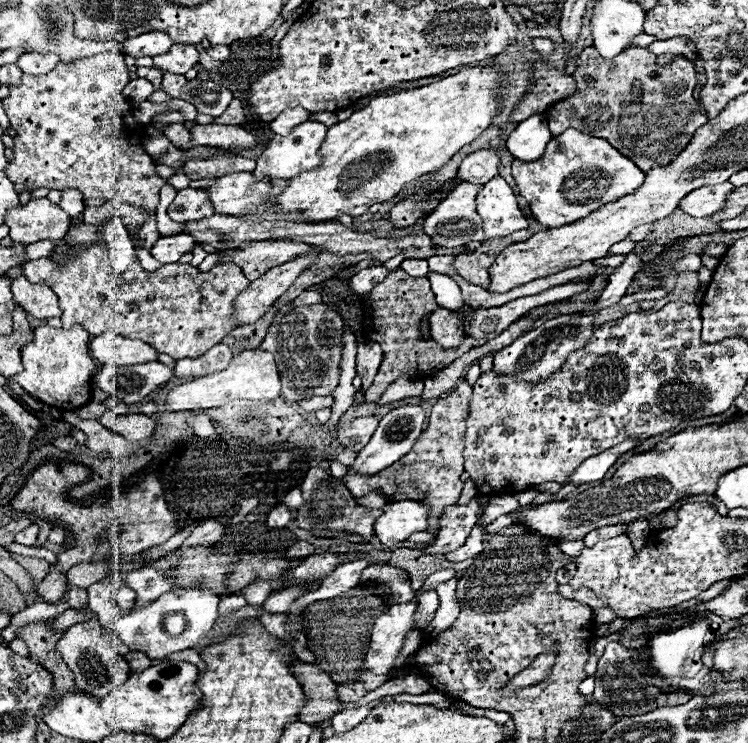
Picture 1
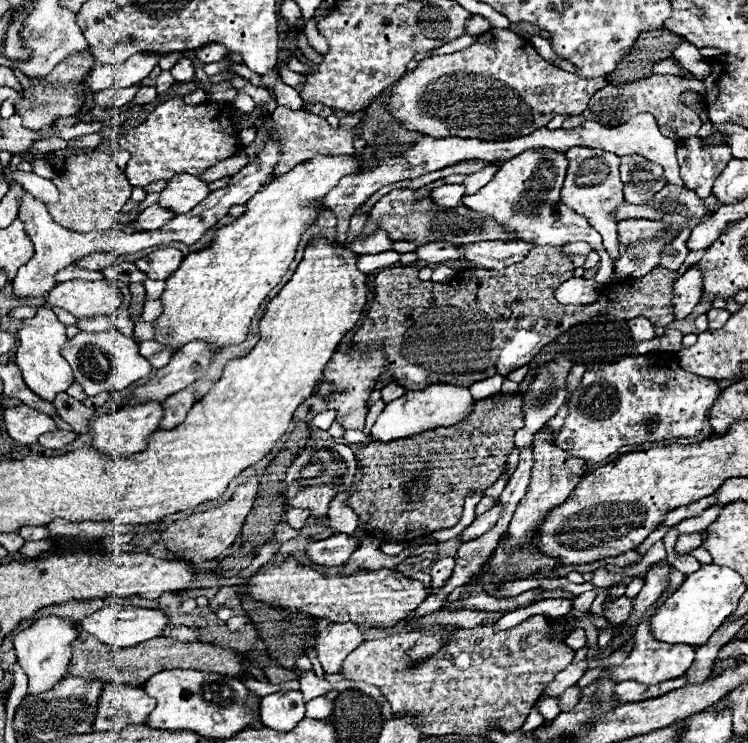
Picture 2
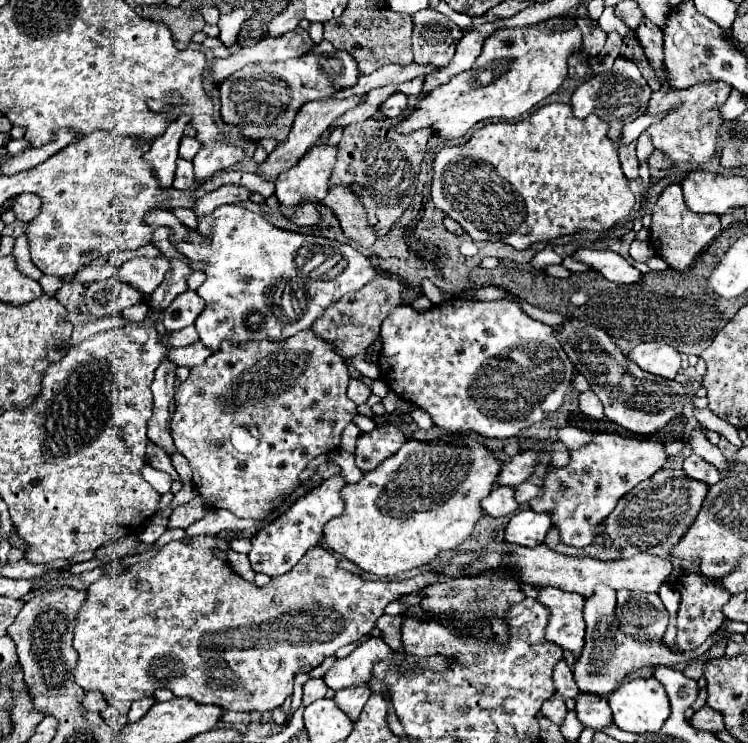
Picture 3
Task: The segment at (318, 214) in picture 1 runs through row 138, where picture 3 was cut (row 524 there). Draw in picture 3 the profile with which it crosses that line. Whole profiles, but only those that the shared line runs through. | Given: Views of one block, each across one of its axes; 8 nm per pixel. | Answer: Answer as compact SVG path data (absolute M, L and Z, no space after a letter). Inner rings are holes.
M408 440L374 472L364 474L358 484L344 486L344 492L340 494L344 500L344 512L324 526L322 540L330 550L342 554L360 570L380 578L426 566L436 554L456 550L458 544L472 534L474 524L484 516L480 500L494 488L500 468L502 462L498 462L492 452L478 442L472 442L472 446L452 446L444 442Z

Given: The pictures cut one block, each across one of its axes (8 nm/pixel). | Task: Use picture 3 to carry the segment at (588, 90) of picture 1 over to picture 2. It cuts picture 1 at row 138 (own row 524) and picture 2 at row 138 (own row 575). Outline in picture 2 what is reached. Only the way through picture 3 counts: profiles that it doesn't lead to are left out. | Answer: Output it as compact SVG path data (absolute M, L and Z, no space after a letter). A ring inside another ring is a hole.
M652 74L652 76L646 76L642 80L634 80L634 82L626 82L626 84L608 84L606 88L598 90L592 96L592 100L590 100L590 104L582 116L569 116L563 122L562 128L572 129L581 125L582 122L586 122L586 120L596 120L604 126L620 126L640 112L652 112L656 116L664 136L680 142L682 138L698 136L698 130L702 126L698 114L680 102L680 94L688 89L695 90L698 93L706 92L701 81L695 78L684 80L684 78L672 76L672 74L664 74L664 76Z

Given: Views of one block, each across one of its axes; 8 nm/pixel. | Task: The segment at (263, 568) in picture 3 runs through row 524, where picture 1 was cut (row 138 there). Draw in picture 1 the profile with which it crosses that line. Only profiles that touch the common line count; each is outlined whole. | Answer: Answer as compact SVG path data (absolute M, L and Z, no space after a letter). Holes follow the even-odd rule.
M304 122L300 126L296 126L290 134L286 136L270 136L266 140L266 146L262 148L262 154L256 158L256 168L254 168L254 178L256 180L290 180L294 176L298 176L300 172L312 170L320 164L320 156L318 156L318 148L322 146L324 138L326 138L326 126L320 122Z

